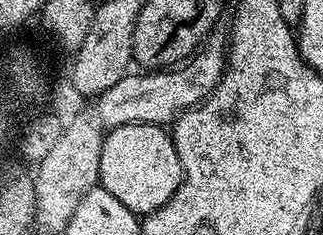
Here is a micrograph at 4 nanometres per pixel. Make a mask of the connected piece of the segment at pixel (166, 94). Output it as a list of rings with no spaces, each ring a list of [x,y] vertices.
[[[222,19],[205,36],[197,52],[186,57],[180,65],[152,71],[130,71],[115,83],[115,87],[107,87],[107,91],[95,101],[104,128],[111,130],[131,123],[165,127],[176,121],[186,109],[201,104],[213,94],[225,74],[230,32],[230,22]]]

